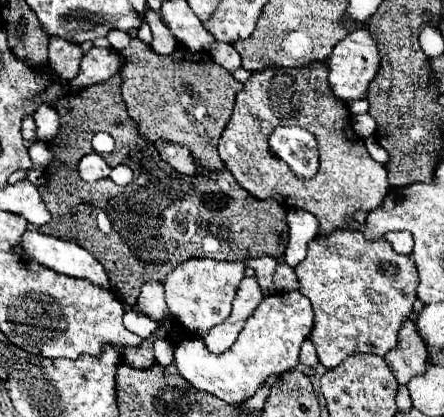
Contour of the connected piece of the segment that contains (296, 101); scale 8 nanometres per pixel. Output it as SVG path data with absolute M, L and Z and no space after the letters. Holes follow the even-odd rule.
M327 66L265 68L255 72L235 98L231 120L219 140L219 156L241 188L251 196L275 198L285 208L303 208L319 220L319 236L339 228L351 228L349 220L359 212L377 208L389 192L387 170L375 162L359 136L349 126L349 108L331 94ZM297 124L309 130L319 144L319 172L309 180L297 178L291 168L269 148L269 136L277 126Z

